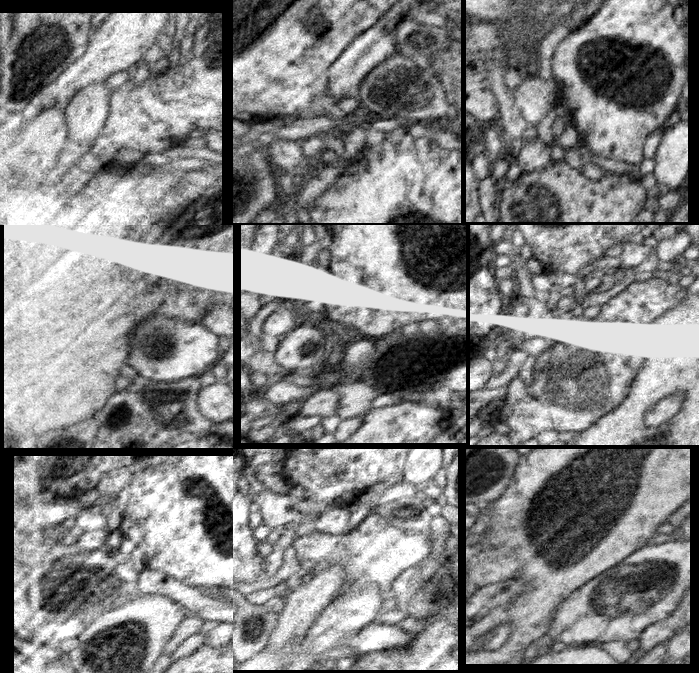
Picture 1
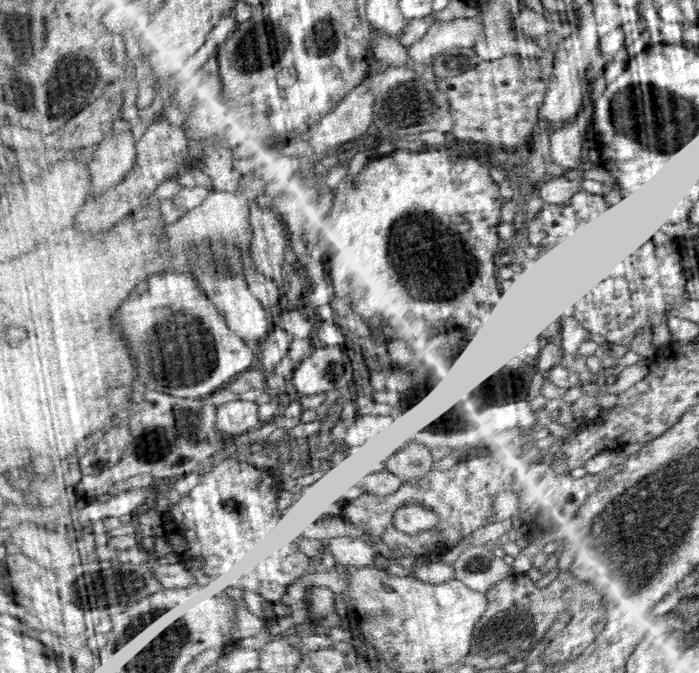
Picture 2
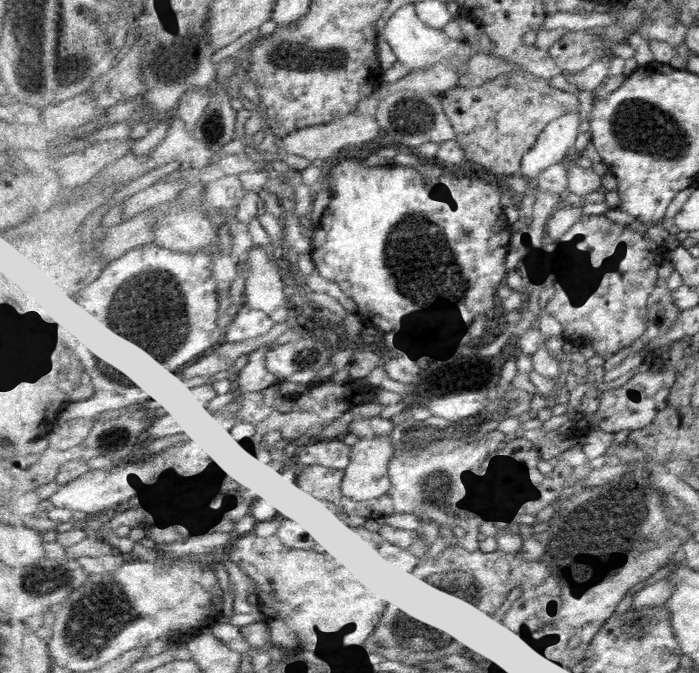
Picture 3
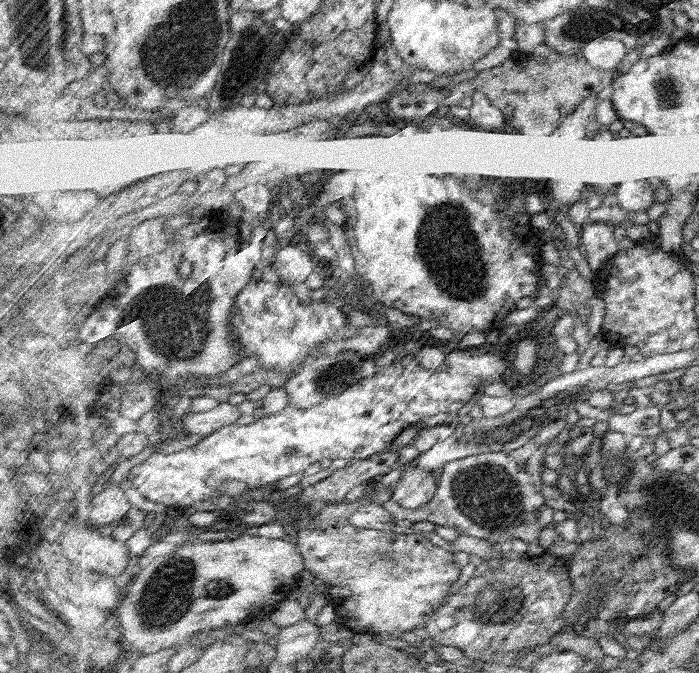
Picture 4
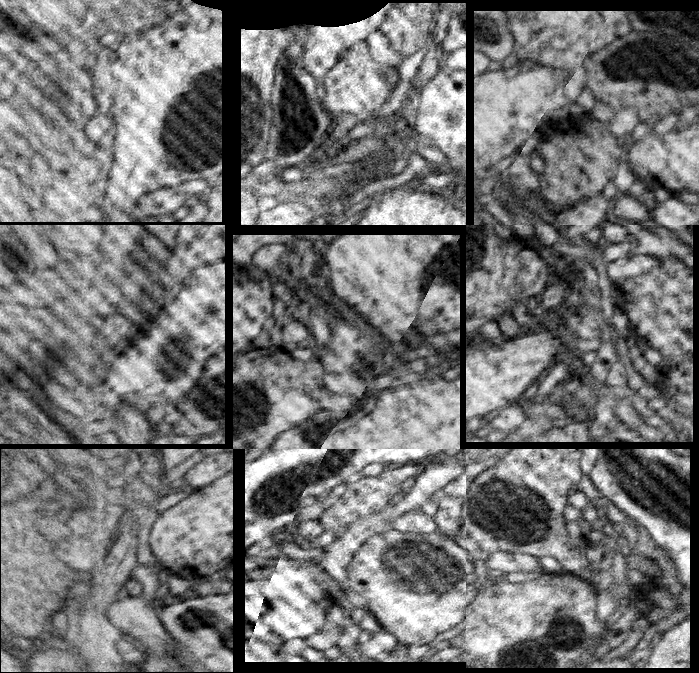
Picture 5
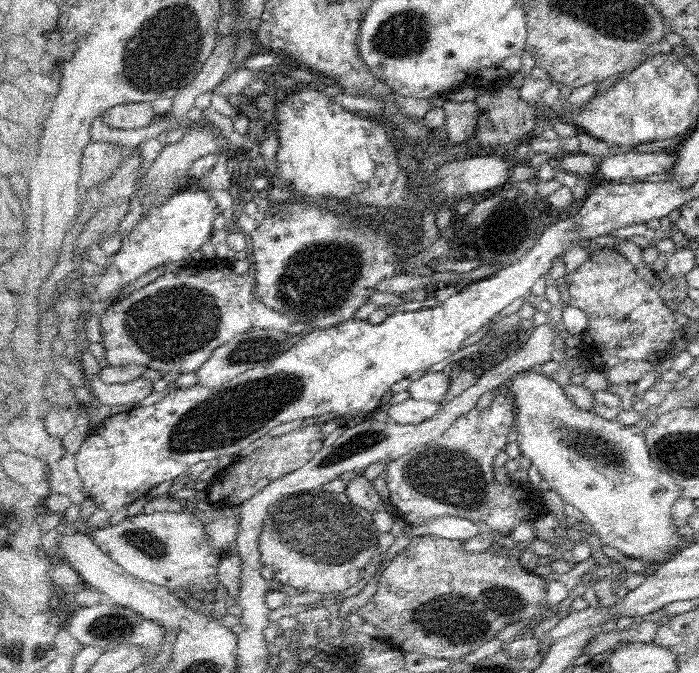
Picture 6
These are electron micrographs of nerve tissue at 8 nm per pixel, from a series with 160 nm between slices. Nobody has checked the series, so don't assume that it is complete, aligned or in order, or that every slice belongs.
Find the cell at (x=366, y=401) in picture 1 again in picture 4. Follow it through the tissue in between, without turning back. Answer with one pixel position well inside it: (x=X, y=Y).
(x=418, y=487)

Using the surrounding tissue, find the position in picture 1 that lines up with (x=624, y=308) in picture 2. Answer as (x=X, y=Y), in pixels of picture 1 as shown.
(x=577, y=253)

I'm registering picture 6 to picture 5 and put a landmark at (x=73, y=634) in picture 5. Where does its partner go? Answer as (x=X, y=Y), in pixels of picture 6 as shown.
(x=2, y=550)

